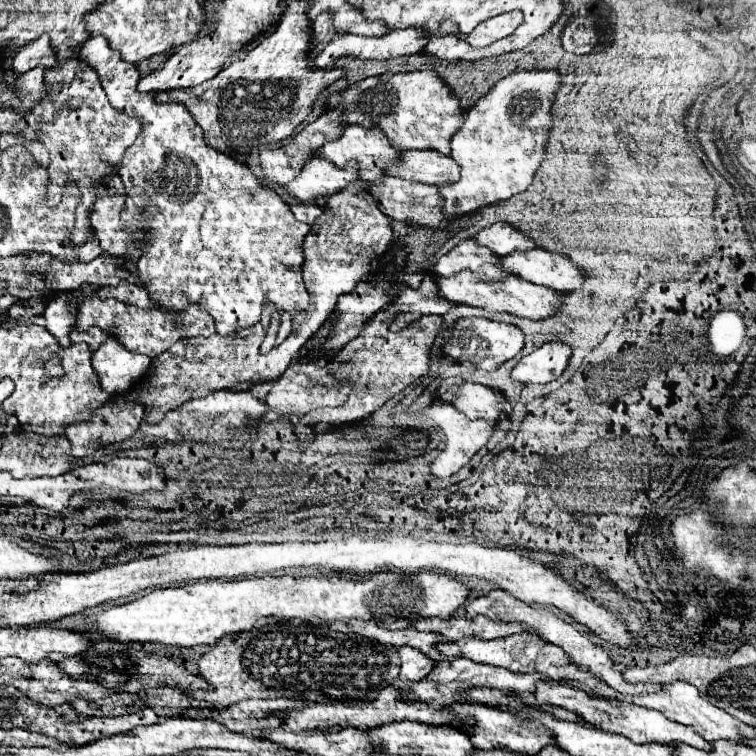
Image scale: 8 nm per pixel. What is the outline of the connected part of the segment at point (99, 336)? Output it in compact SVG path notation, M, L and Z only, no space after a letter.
M90 329L90 331L84 331L84 333L82 333L82 331L80 331L80 333L78 333L78 331L72 331L70 337L72 337L72 343L86 341L92 351L96 351L96 349L100 347L100 343L104 343L104 341L108 339L106 331L98 331L98 329Z

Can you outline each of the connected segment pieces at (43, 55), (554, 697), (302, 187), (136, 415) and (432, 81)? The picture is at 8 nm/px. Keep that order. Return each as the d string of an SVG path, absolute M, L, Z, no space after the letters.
M42 35L42 37L38 37L38 39L26 43L24 47L20 47L20 49L16 51L14 61L12 61L12 69L14 69L14 73L18 73L18 75L20 75L20 73L26 73L26 71L30 71L30 69L34 69L34 67L38 67L38 65L48 67L48 69L60 65L60 61L58 61L58 57L56 57L56 51L54 51L52 45L50 45L48 35Z
M538 681L536 683L536 691L534 697L538 703L546 703L546 705L554 705L554 707L562 707L566 711L572 711L574 715L578 715L580 719L584 719L586 723L604 729L604 731L612 731L612 733L622 733L628 739L634 739L634 743L686 743L692 747L710 747L710 743L706 739L702 739L692 727L676 723L666 719L662 713L658 711L650 711L638 705L628 705L628 703L610 703L608 699L594 699L590 695L586 695L586 691L582 689L574 689L568 685L558 685L558 683L546 683L546 681Z
M310 159L300 175L284 185L286 193L296 201L312 201L322 195L332 195L358 179L358 167L336 167L326 159Z
M112 395L106 403L102 403L100 407L96 407L92 411L92 415L90 415L88 421L70 423L70 425L64 427L64 433L66 433L66 437L72 443L72 455L76 459L88 457L98 447L102 447L104 443L118 443L118 441L130 439L136 433L142 417L144 417L144 407L142 405L138 405L138 403L126 403L124 395Z
M436 71L384 73L366 77L344 91L334 93L326 103L326 109L342 109L340 119L344 125L382 129L394 149L436 149L442 155L450 153L450 135L454 135L458 125L462 125L464 117L458 99L446 83L438 79Z

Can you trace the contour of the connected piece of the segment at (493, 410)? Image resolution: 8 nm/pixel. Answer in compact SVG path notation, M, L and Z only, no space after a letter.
M464 381L464 383L452 385L446 391L446 399L450 401L452 407L456 407L458 411L464 411L466 417L486 419L486 421L494 423L500 415L498 403L504 397L500 393L496 393L494 389L490 389L490 387Z

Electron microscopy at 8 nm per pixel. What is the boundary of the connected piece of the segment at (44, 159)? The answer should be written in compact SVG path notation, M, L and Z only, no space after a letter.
M26 141L24 147L30 151L34 163L38 163L38 165L42 165L42 167L48 167L50 155L48 155L48 149L46 149L44 143L40 143L40 141Z

